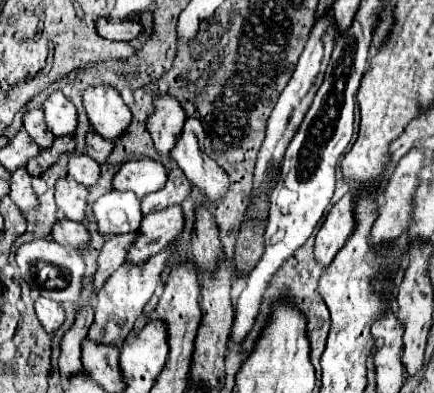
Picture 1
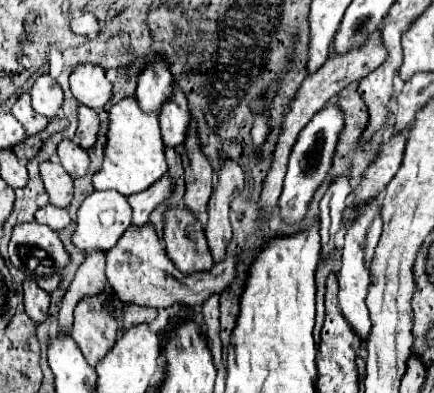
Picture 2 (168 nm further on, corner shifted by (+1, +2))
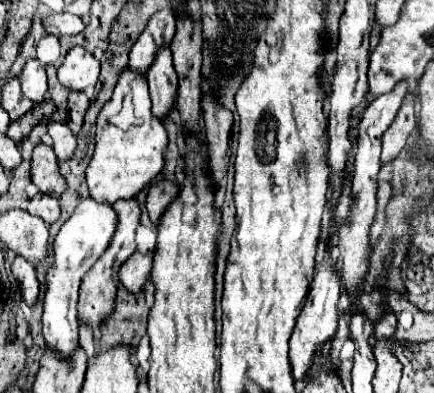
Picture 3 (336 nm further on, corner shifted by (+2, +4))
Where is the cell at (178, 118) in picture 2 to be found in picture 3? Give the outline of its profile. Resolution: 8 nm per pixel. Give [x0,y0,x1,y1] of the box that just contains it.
[147,48,177,118]

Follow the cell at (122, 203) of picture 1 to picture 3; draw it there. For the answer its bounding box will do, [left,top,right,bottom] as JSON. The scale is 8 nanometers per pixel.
[43,198,117,356]

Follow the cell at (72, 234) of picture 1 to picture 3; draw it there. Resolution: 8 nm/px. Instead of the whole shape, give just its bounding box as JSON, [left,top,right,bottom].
[27,192,59,224]

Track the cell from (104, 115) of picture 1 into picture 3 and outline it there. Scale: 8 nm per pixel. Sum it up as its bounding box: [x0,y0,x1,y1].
[57,46,99,90]

